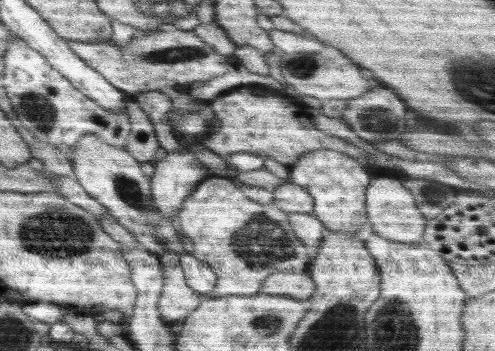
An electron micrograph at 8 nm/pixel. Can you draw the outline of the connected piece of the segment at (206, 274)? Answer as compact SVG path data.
M190 253L180 255L180 265L184 273L186 285L198 295L208 295L216 287L216 273L204 261L198 261Z

